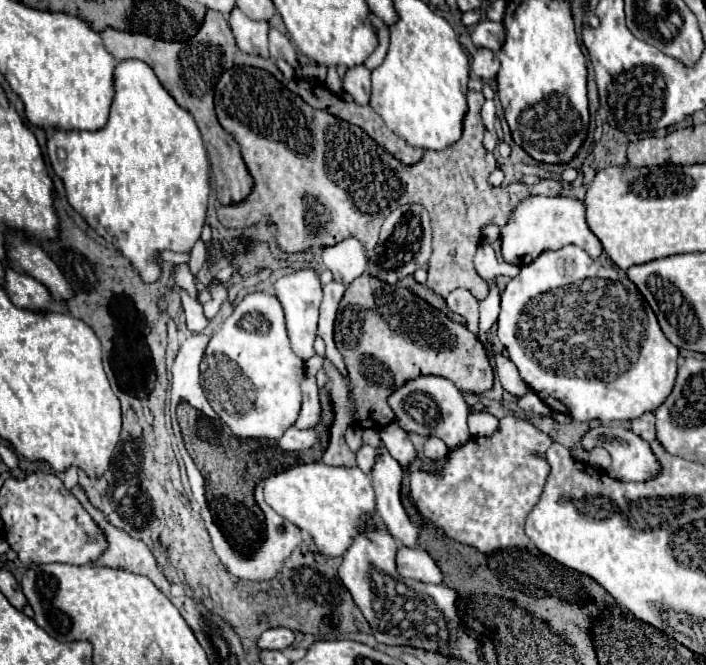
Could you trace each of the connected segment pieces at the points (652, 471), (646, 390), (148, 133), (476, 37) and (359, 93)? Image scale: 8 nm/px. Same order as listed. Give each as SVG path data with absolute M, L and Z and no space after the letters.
M598 425L590 427L582 437L580 437L580 447L590 451L594 447L604 447L612 455L612 465L610 465L610 477L620 479L620 481L642 481L642 479L652 479L658 473L658 461L656 455L650 451L650 445L634 435L630 429L616 427L616 425Z
M576 245L562 247L558 251L544 251L534 259L530 265L524 265L520 269L520 275L516 275L504 289L502 293L502 311L498 317L498 339L510 353L508 357L514 361L514 365L520 371L520 377L528 383L528 387L552 409L558 413L566 413L576 421L628 421L636 419L638 415L646 411L654 411L664 403L664 399L670 395L674 381L676 381L676 359L678 359L678 349L666 339L662 333L654 311L646 305L644 297L636 289L636 285L628 279L628 275L616 267L602 267L599 265L599 258L592 259L584 249Z
M140 59L118 61L114 69L114 99L110 117L102 129L52 131L54 133L48 139L48 155L56 175L64 181L68 203L96 233L100 233L100 237L112 241L122 251L122 255L132 261L146 283L160 277L156 251L192 249L206 221L206 205L210 195L206 147L194 117L162 87L148 63Z
M485 19L474 25L474 31L470 33L470 37L476 47L484 47L484 49L490 49L496 53L498 47L502 47L502 43L506 39L506 31L504 31L503 22Z
M354 65L344 75L344 91L354 97L356 103L366 105L370 97L370 71L364 65Z

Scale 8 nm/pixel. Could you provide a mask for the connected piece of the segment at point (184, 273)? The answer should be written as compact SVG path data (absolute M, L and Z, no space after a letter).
M180 263L180 265L174 265L172 269L174 273L174 279L176 279L176 285L184 287L192 297L194 297L194 283L192 283L192 273L190 273L190 267L188 263Z

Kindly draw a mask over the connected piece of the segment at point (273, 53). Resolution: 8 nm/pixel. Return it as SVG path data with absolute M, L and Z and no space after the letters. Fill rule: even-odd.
M270 27L270 35L268 35L268 43L270 43L270 57L284 57L294 69L298 67L298 55L296 55L296 47L290 43L290 39L280 33L278 29Z

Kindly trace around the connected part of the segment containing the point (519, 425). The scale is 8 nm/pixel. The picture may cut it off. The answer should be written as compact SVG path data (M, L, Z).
M508 415L500 419L500 429L494 435L470 437L466 443L450 449L444 467L434 473L410 471L410 465L404 465L404 471L410 475L412 501L416 503L418 511L436 527L442 527L450 539L472 545L482 553L504 547L526 547L528 537L524 533L524 521L540 501L540 495L548 481L550 463L544 459L544 453L550 445L552 439L544 431L536 429L528 419Z

